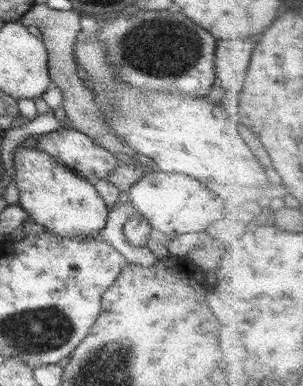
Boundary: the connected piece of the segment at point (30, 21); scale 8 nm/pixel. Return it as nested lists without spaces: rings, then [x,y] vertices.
[[[46,3],[34,4],[33,7],[21,18],[20,22],[24,26],[36,26],[42,33],[43,43],[47,48],[47,65],[51,81],[62,91],[63,108],[66,116],[70,119],[72,129],[78,130],[93,139],[99,146],[108,150],[112,154],[125,154],[132,158],[134,151],[110,131],[106,120],[103,118],[103,112],[96,102],[95,95],[87,88],[85,82],[78,78],[76,73],[76,61],[74,58],[74,45],[81,35],[80,18],[83,13],[70,10],[56,10],[50,8]]]

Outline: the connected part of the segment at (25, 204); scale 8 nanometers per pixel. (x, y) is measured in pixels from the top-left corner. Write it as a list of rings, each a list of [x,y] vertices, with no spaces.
[[[30,143],[20,145],[14,151],[14,168],[16,175],[13,179],[20,196],[17,204],[28,213],[30,219],[61,238],[100,238],[100,232],[107,224],[110,206],[96,191],[93,180],[76,174]]]

